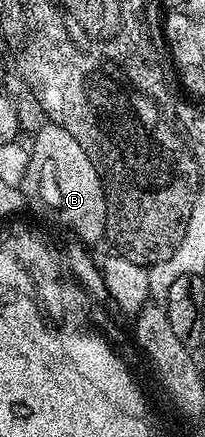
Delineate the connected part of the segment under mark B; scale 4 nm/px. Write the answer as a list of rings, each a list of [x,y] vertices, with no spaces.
[[[45,122],[31,137],[29,166],[25,172],[22,191],[27,207],[40,216],[61,224],[75,239],[94,246],[106,236],[106,198],[94,162],[86,158],[86,150],[78,146],[62,126]]]

